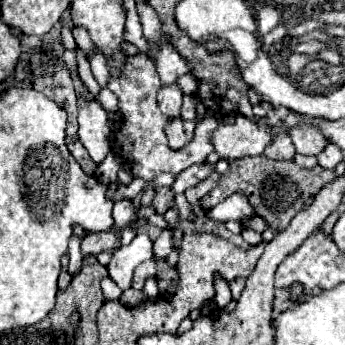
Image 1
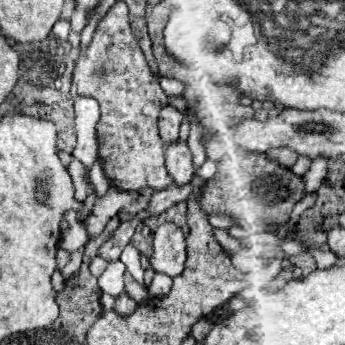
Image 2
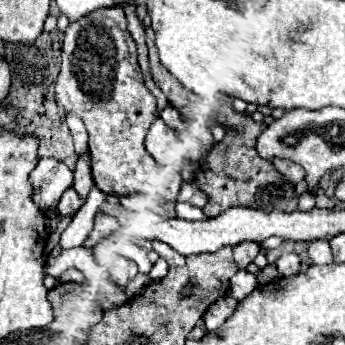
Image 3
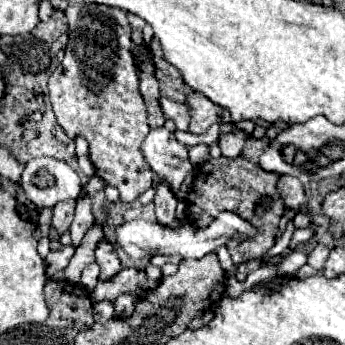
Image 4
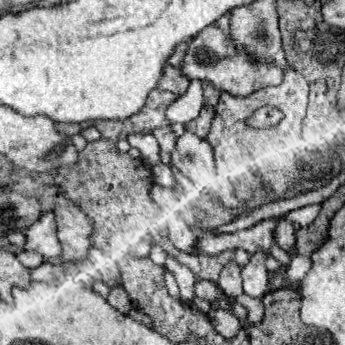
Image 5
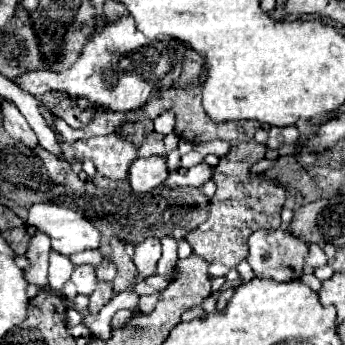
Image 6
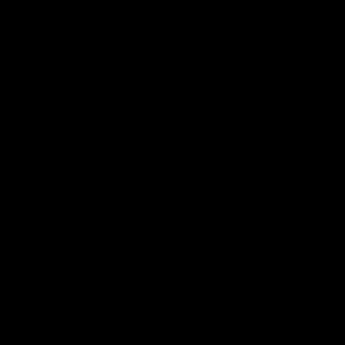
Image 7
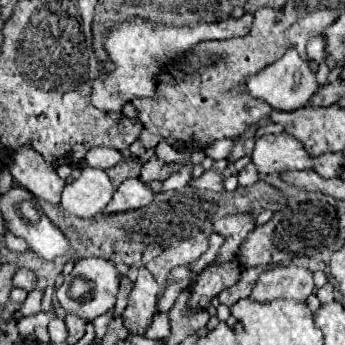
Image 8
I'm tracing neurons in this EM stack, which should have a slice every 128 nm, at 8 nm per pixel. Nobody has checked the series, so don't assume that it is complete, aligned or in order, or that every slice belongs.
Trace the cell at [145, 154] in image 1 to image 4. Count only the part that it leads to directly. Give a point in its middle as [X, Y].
[95, 94]

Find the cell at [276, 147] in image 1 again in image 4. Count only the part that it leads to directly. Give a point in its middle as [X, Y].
[291, 189]

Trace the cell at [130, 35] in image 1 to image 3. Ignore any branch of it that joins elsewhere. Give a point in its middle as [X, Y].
[172, 116]

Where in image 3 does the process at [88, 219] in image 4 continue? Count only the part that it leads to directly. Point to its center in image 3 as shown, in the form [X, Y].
[83, 180]

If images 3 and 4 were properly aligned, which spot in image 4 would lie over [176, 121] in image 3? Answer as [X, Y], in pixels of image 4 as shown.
[178, 113]

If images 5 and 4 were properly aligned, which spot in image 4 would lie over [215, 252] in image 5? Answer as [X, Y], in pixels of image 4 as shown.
[123, 248]

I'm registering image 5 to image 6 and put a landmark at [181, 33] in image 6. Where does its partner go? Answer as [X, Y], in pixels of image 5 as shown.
[169, 29]

